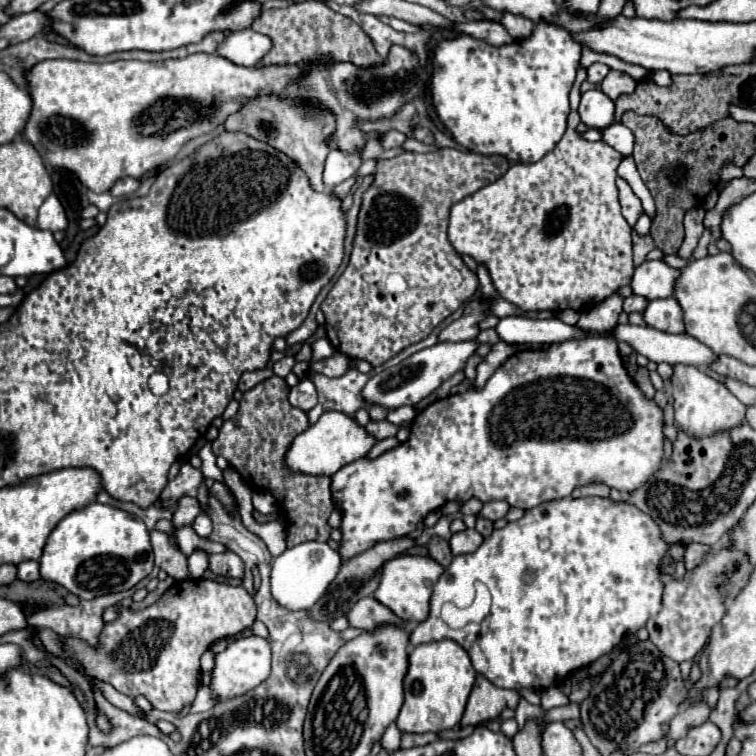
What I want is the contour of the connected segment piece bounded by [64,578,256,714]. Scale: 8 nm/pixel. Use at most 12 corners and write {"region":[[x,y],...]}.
{"region":[[188,578],[120,606],[94,646],[90,678],[178,714],[200,656],[252,628],[244,586]]}

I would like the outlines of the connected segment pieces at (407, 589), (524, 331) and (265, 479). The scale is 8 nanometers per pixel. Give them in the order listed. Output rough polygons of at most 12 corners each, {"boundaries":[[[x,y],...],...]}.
{"boundaries":[[[402,554],[382,564],[372,598],[416,626],[444,568]],[[500,318],[504,342],[554,344],[586,336],[558,318]],[[272,376],[244,392],[212,452],[286,512],[286,546],[328,542],[332,480],[292,474],[308,428]]]}

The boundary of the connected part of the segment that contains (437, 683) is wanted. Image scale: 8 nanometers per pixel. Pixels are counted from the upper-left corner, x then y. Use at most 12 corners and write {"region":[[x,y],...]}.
{"region":[[454,640],[410,648],[398,730],[454,728],[476,670]]}

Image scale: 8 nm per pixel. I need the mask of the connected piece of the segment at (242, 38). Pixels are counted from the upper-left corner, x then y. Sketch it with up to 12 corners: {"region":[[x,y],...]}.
{"region":[[252,28],[236,30],[216,54],[254,66],[270,50],[268,36]]}

